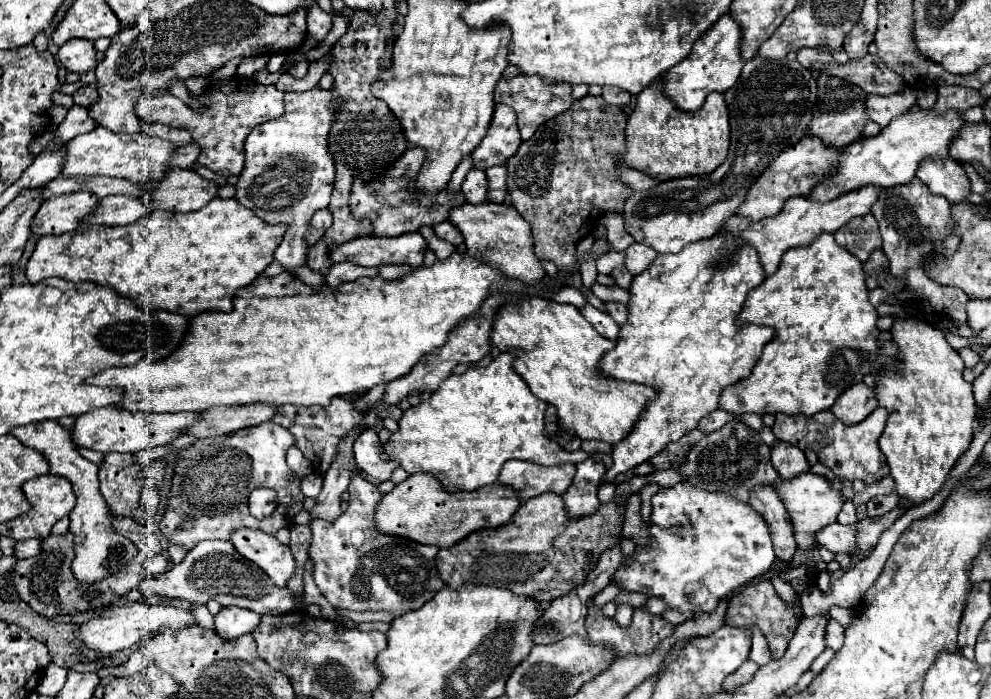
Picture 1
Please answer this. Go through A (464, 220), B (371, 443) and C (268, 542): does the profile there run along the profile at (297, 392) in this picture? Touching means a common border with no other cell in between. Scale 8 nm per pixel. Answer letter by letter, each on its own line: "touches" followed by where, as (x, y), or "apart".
A: touches (488, 264)
B: apart
C: apart

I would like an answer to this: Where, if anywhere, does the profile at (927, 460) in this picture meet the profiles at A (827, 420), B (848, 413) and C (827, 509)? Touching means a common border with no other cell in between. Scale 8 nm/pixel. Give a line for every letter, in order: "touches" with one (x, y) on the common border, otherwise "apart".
A: touches (879, 438)
B: touches (874, 397)
C: apart

